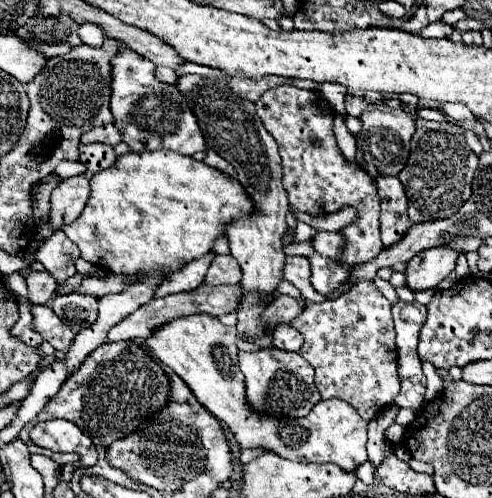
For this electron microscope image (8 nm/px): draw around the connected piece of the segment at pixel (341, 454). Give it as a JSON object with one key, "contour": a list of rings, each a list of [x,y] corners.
{"contour":[[[207,313],[177,317],[157,327],[151,337],[145,339],[145,345],[189,385],[205,409],[233,431],[241,447],[265,447],[293,461],[335,463],[345,471],[355,471],[357,465],[367,461],[367,421],[363,421],[343,399],[319,401],[307,417],[297,419],[295,429],[289,429],[289,421],[253,413],[245,401],[243,373],[237,365],[237,331],[235,327],[223,325],[217,317]]]}

